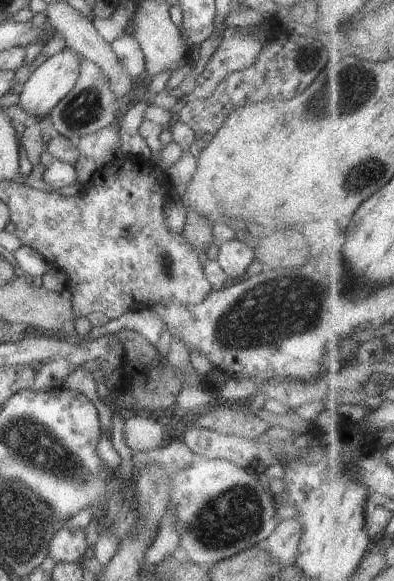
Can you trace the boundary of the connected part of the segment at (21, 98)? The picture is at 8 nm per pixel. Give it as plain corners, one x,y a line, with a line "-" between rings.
64,47
56,54
52,54
36,67
24,81
18,93
17,107
26,112
31,120
43,119
50,114
50,110
64,98
64,95
76,84
80,72
79,54
68,47

